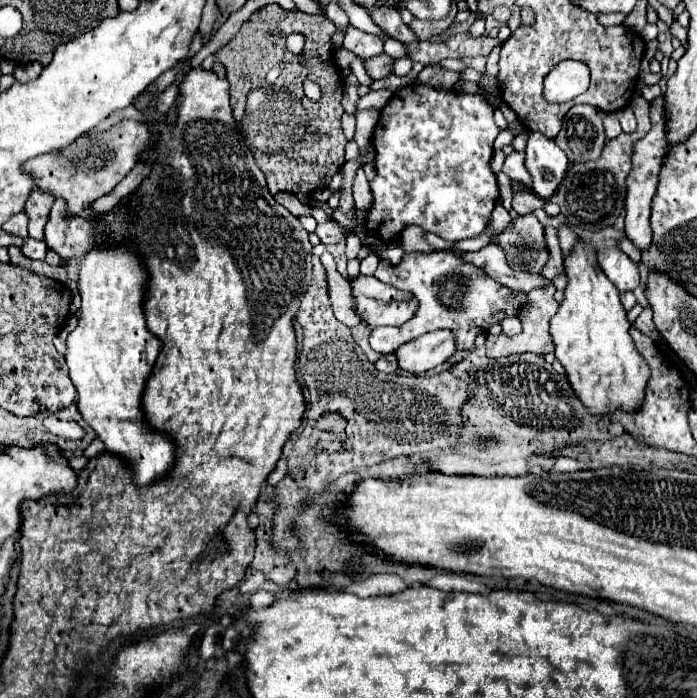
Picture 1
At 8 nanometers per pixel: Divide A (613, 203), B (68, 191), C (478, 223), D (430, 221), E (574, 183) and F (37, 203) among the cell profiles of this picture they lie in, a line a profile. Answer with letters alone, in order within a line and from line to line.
A E
B
C D
F

